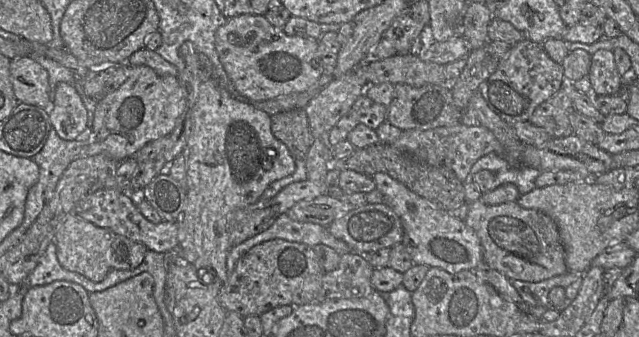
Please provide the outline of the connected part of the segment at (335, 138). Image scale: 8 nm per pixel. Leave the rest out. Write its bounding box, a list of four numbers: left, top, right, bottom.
[327,94,387,148]

